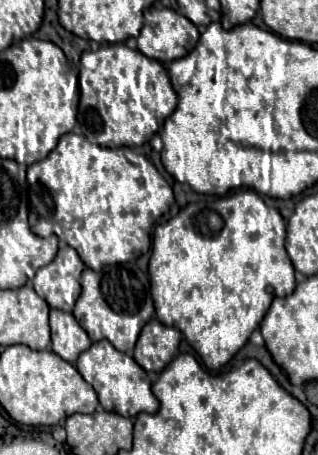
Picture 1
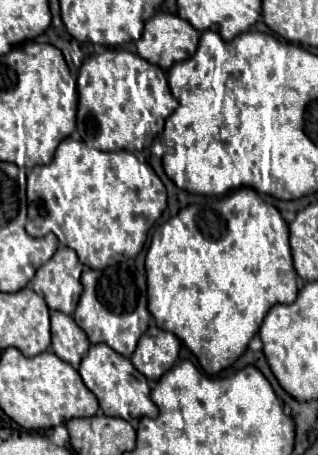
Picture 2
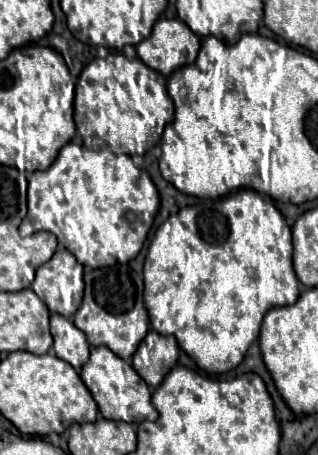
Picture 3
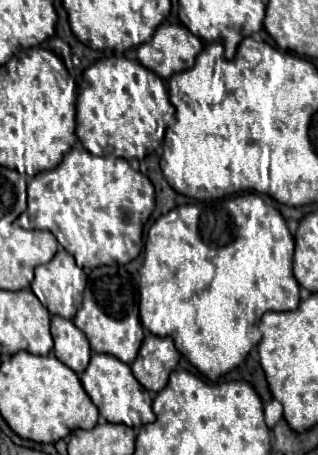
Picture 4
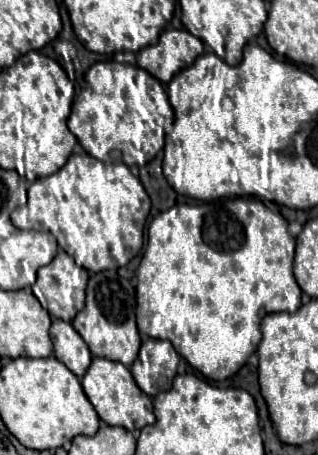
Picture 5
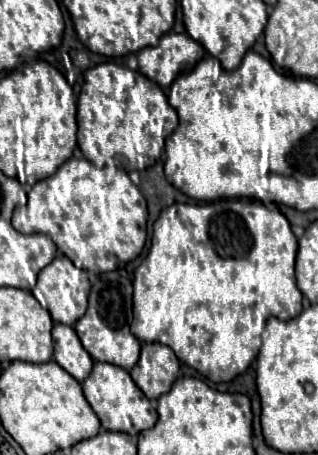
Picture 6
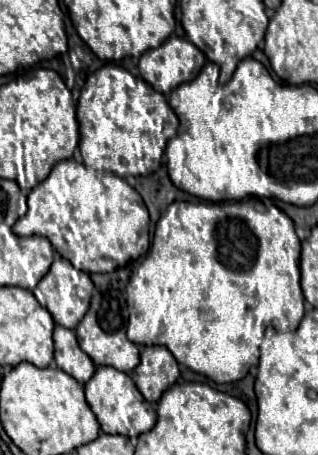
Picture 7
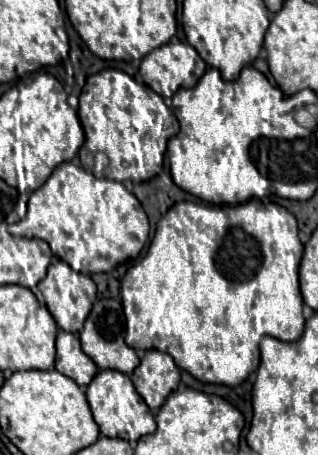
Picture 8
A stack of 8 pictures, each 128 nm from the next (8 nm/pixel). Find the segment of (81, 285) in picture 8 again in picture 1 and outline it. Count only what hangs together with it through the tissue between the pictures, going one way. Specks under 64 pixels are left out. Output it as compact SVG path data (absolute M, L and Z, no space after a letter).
M62 244L56 258L40 268L32 280L34 290L40 294L50 308L72 312L76 298L80 296L80 274L85 265L76 250L68 244Z

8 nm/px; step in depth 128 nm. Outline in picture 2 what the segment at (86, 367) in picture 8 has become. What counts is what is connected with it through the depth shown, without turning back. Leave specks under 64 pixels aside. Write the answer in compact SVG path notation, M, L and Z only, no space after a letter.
M50 312L52 324L52 350L58 358L68 362L72 368L80 366L80 360L90 348L90 340L84 330L74 322L72 316L62 312Z

